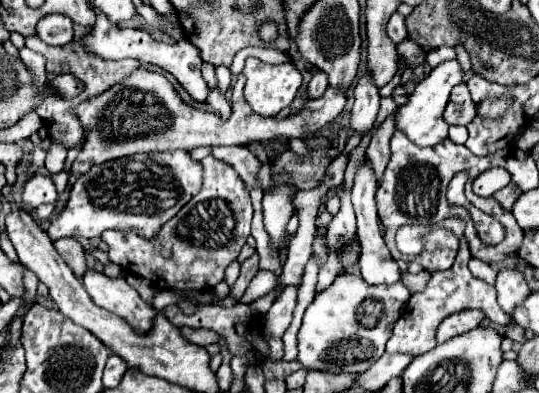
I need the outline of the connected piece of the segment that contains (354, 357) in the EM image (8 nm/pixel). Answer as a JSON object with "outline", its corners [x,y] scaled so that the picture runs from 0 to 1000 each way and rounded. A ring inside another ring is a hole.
{"outline":[[[631,697],[616,728],[583,753],[564,794],[553,840],[553,921],[568,941],[616,952],[679,947],[712,901],[724,835],[746,804],[757,758],[761,743],[746,718],[731,728],[686,728],[664,697]]]}

